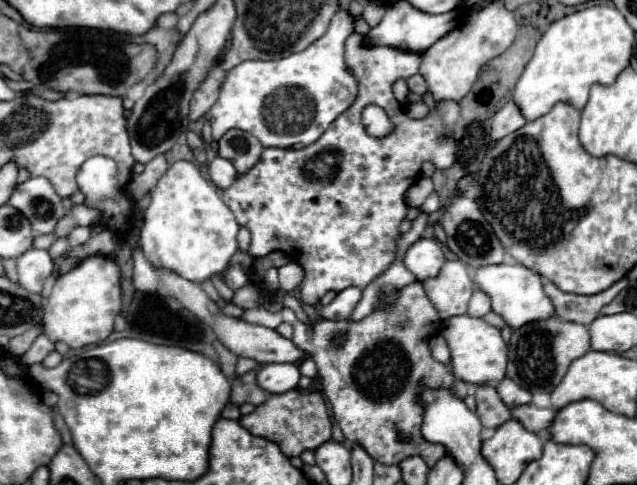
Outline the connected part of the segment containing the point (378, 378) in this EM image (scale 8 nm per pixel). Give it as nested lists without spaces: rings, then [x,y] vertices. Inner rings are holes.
[[[413,282],[399,292],[393,306],[387,310],[373,310],[359,322],[323,320],[309,326],[297,320],[297,316],[293,316],[293,320],[289,316],[287,320],[293,326],[293,344],[313,356],[317,360],[319,374],[325,376],[323,392],[331,402],[333,418],[345,438],[351,442],[357,440],[373,460],[383,464],[399,464],[405,456],[417,454],[429,468],[433,468],[435,462],[445,456],[445,448],[441,444],[429,444],[421,436],[423,408],[417,400],[421,380],[431,388],[453,388],[457,396],[467,396],[467,384],[455,382],[449,368],[431,358],[429,338],[441,330],[441,322],[439,318],[429,318],[429,314],[435,314],[431,304],[427,304],[429,298],[419,298],[425,300],[421,312],[425,312],[427,324],[415,324],[409,320],[409,300],[423,294],[425,290],[421,288],[421,282]],[[337,334],[345,336],[345,346],[333,346],[333,336]],[[397,428],[401,428],[401,432],[409,432],[409,444],[401,444],[401,440],[397,440]]]

